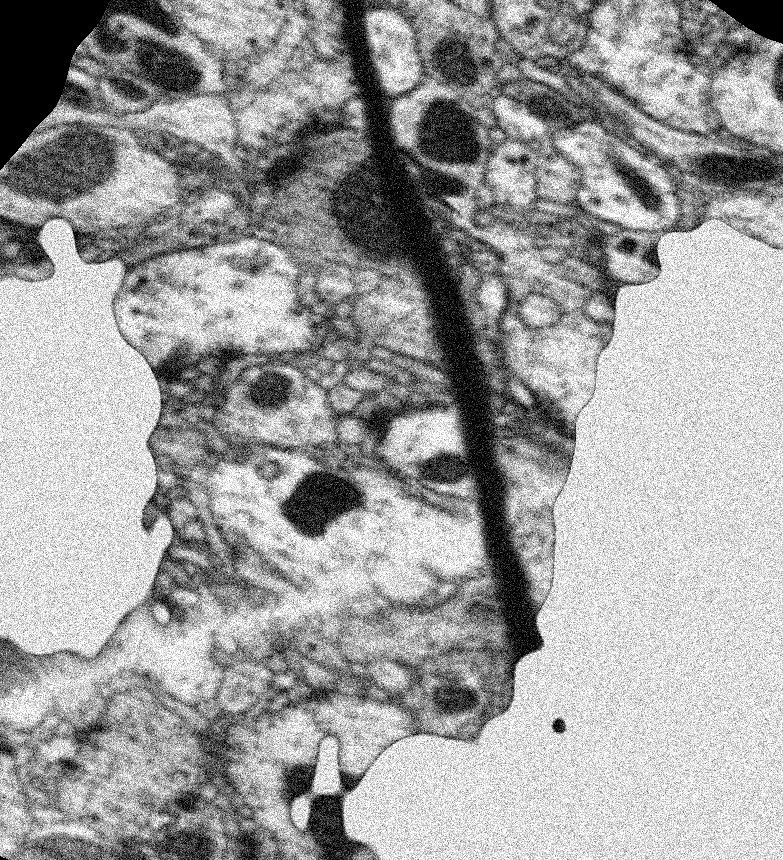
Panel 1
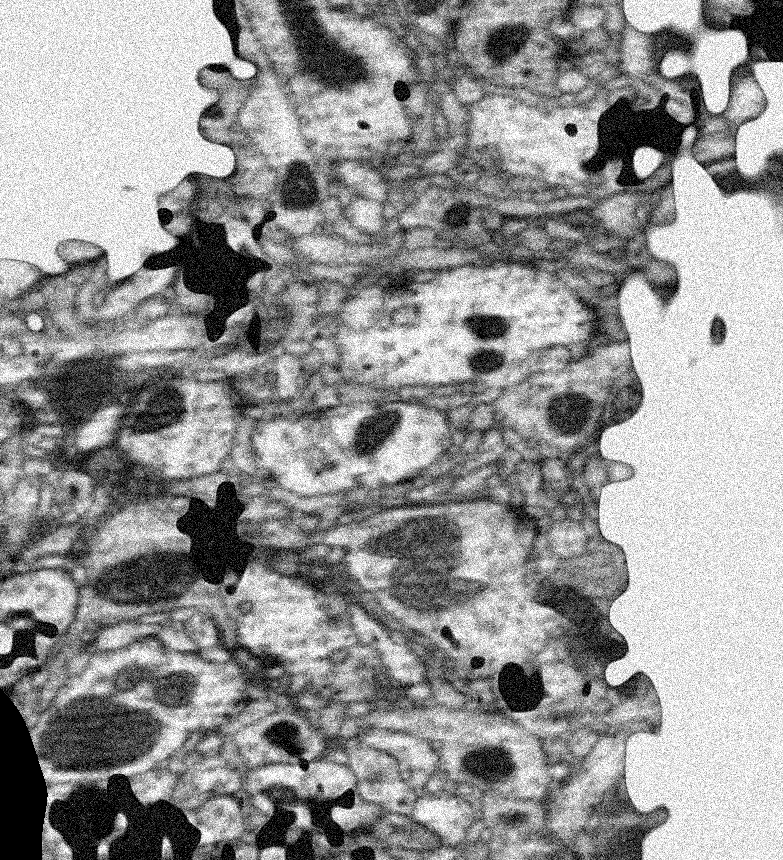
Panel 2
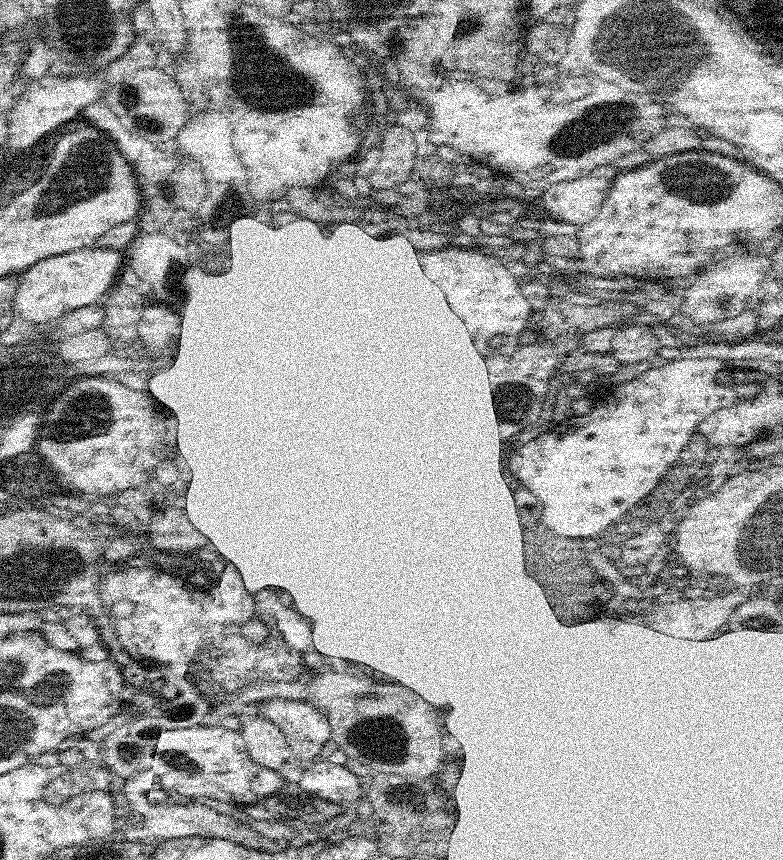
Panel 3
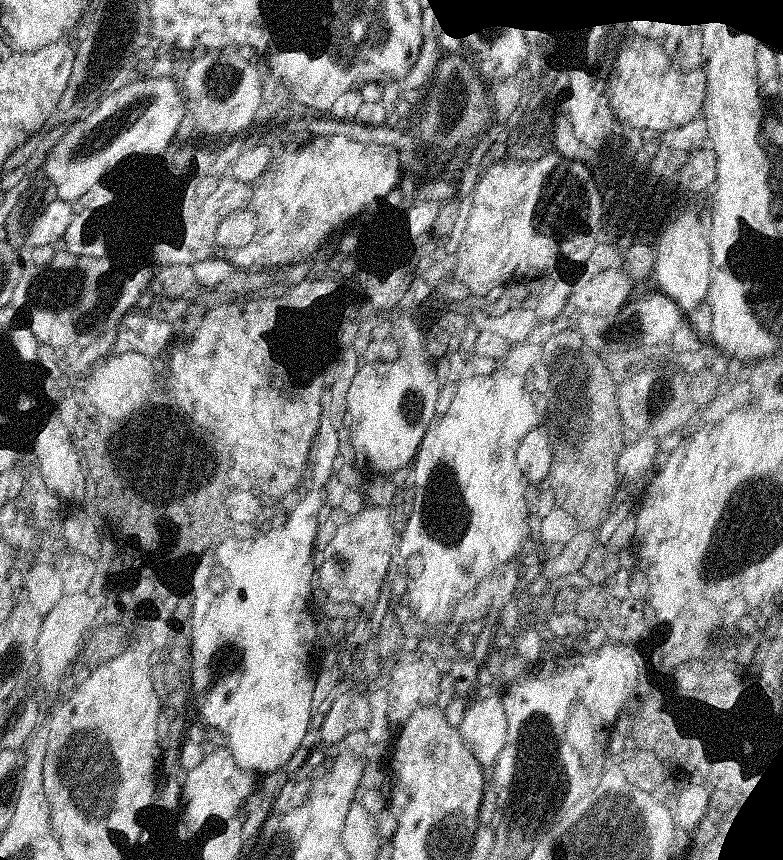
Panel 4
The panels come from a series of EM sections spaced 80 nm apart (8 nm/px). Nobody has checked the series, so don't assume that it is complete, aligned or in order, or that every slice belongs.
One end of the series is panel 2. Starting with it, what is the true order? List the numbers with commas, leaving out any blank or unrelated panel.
2, 3, 1, 4

